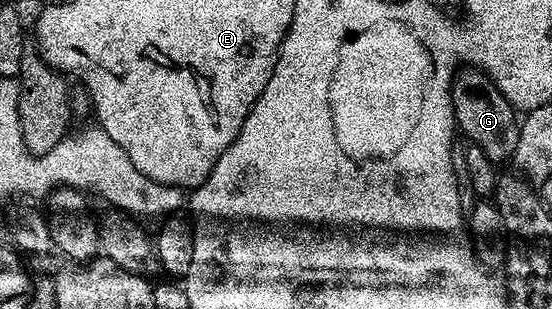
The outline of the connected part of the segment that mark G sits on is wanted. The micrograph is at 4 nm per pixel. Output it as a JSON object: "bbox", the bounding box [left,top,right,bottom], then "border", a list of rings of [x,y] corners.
{"bbox":[451,66,521,162],"border":[[[472,66],[462,67],[453,78],[451,98],[456,127],[472,147],[483,150],[483,154],[487,154],[487,158],[494,162],[508,161],[513,157],[521,129],[519,116],[486,72]]]}

